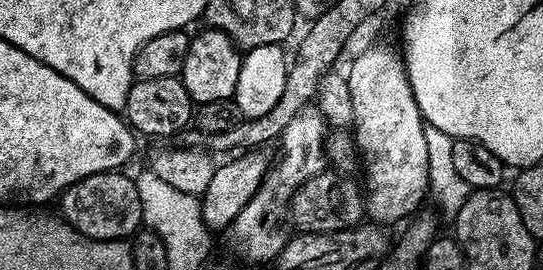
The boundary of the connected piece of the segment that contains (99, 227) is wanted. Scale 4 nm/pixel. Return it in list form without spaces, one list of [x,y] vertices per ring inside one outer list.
[[[123,170],[98,172],[69,186],[58,197],[58,215],[88,240],[123,240],[140,231],[145,205],[139,197],[138,183],[125,173]]]

